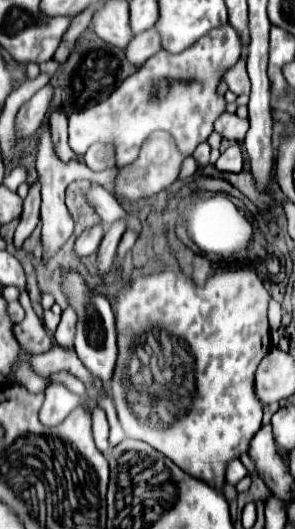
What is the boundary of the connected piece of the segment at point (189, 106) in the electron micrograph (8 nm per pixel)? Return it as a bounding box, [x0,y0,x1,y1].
[68,23,242,167]

